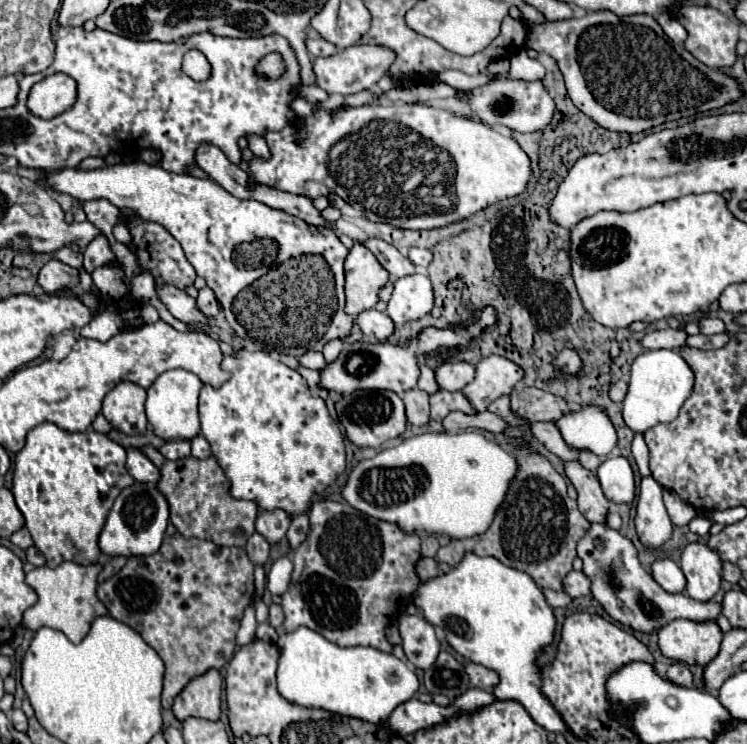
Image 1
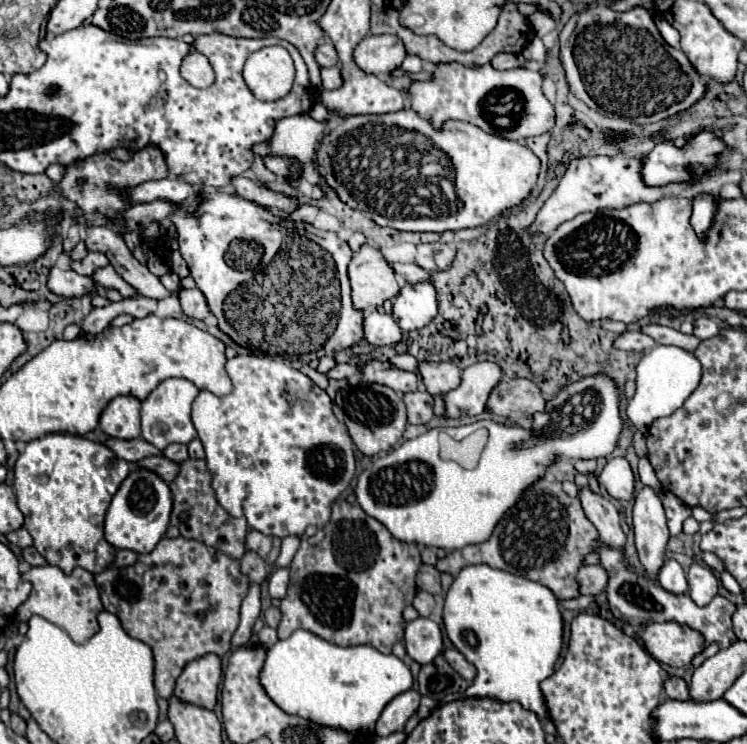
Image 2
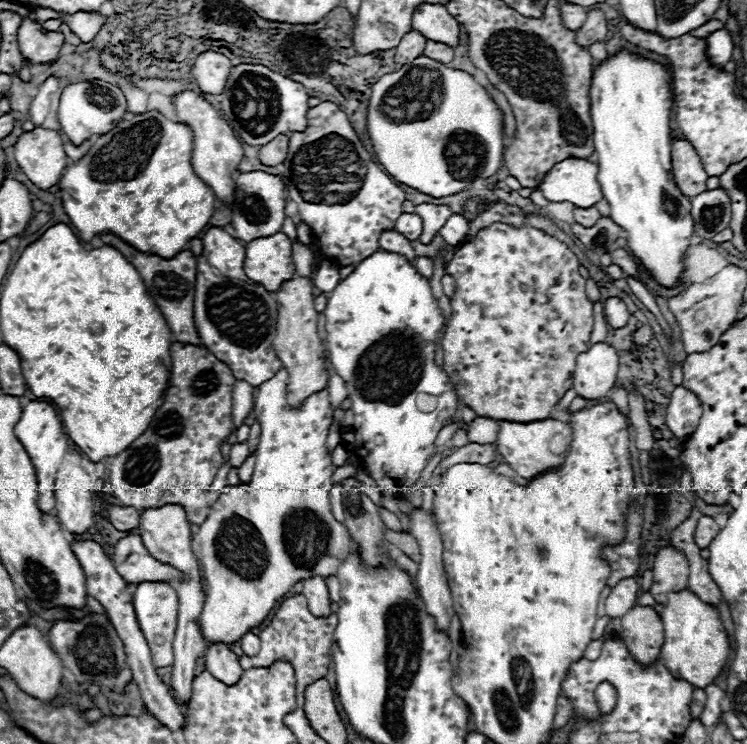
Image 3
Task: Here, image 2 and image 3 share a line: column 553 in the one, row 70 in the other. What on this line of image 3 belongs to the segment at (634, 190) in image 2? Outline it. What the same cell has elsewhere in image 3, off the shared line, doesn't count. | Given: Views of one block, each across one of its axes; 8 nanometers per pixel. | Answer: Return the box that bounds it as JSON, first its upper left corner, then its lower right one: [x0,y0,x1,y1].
[192,52,232,94]

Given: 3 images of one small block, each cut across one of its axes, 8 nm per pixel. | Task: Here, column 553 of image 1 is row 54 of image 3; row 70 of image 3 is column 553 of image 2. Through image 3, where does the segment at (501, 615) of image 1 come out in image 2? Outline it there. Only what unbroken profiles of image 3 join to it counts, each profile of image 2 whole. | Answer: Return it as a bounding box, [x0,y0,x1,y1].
[442,564,564,716]

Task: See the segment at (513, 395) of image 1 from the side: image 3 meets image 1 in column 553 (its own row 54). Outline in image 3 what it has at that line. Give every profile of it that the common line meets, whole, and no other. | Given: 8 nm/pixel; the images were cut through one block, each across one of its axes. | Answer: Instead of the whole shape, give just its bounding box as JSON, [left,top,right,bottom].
[394,32,426,66]

